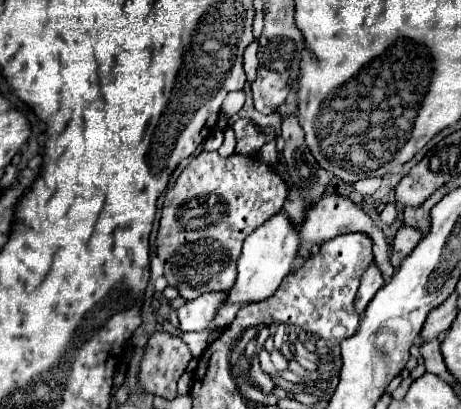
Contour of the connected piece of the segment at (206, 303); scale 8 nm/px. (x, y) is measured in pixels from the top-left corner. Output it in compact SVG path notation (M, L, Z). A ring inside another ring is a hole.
M226 291L220 293L204 293L202 297L196 297L194 301L186 301L178 309L180 329L182 331L208 331L208 341L218 337L222 333L220 327L212 327L218 309L226 303Z

